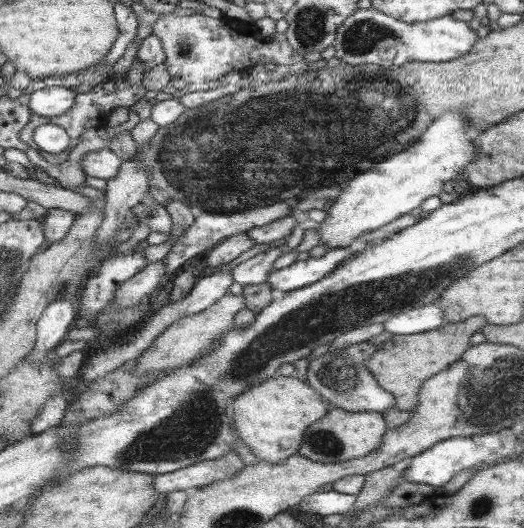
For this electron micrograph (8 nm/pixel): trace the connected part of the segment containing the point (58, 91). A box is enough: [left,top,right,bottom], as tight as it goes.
[29,87,76,119]

